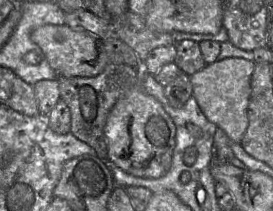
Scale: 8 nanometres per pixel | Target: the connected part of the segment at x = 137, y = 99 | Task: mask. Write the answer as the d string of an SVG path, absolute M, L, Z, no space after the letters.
M140 85L127 92L110 112L104 134L107 160L132 176L157 179L171 166L176 128L162 104L148 95Z

